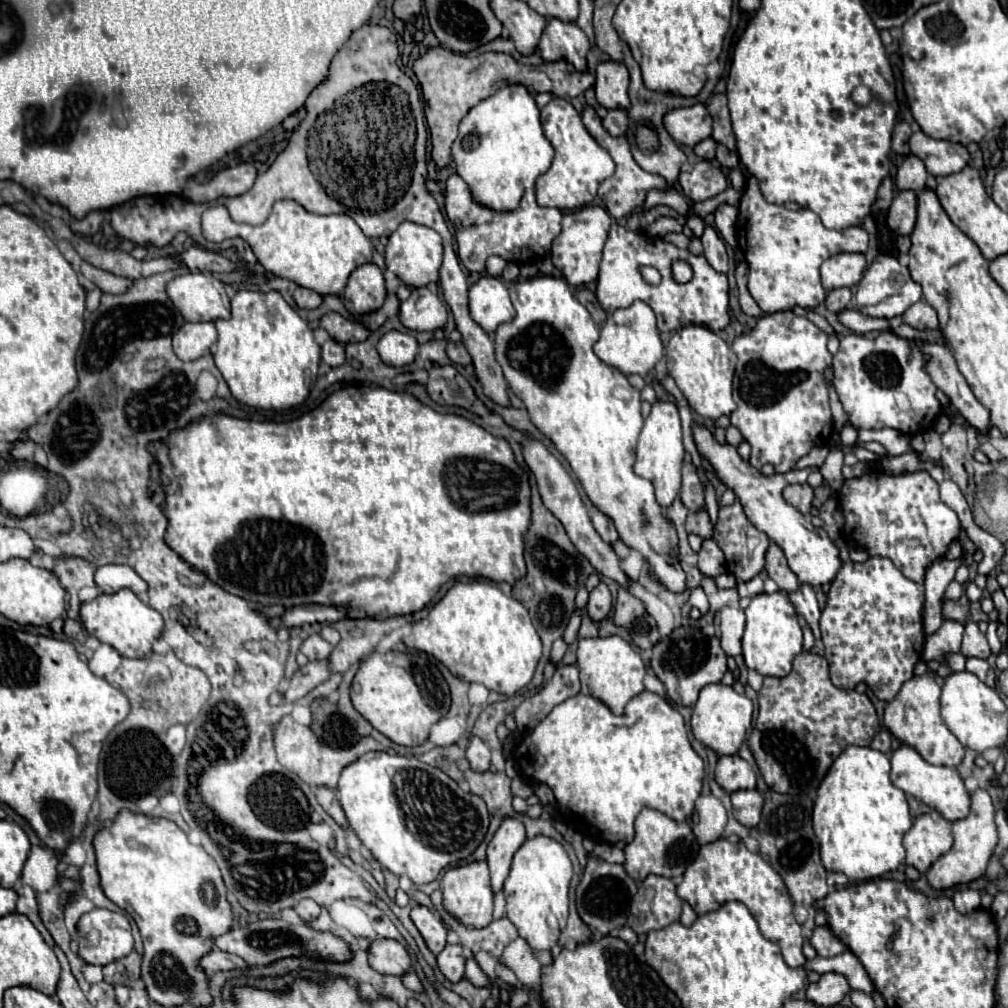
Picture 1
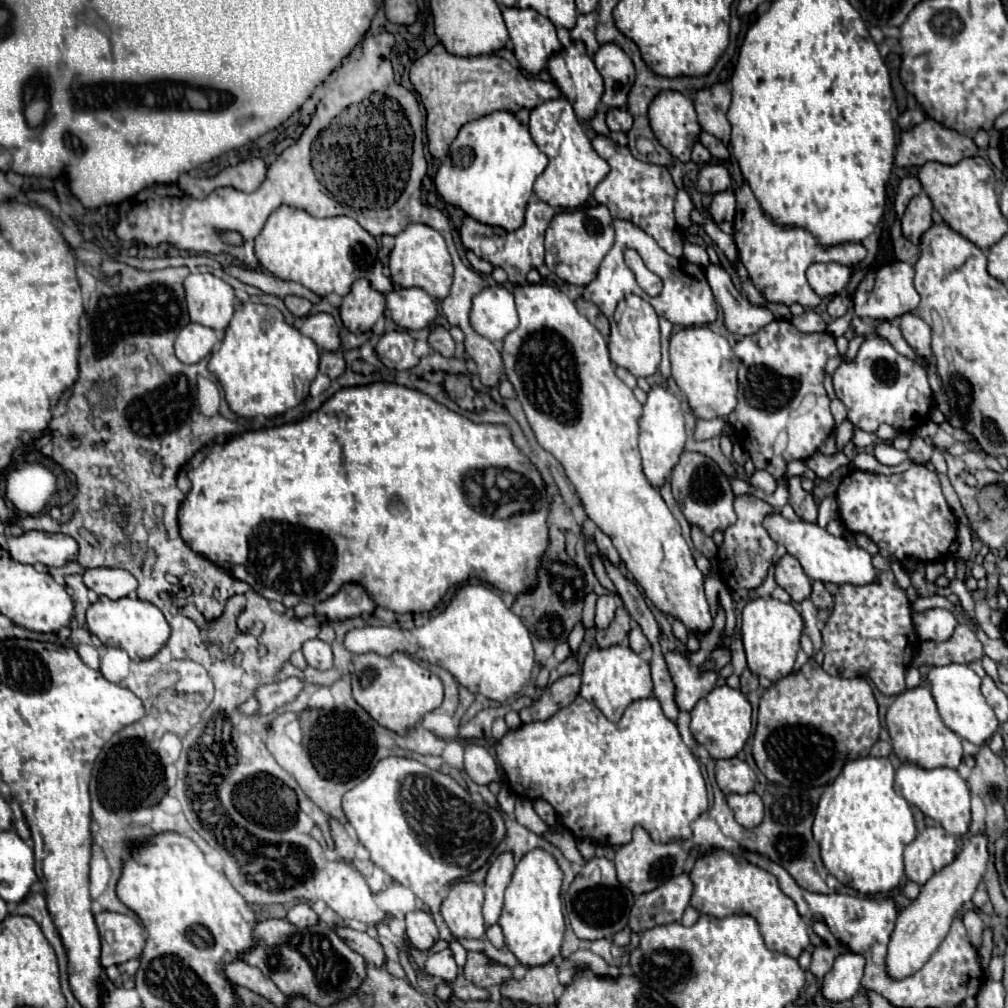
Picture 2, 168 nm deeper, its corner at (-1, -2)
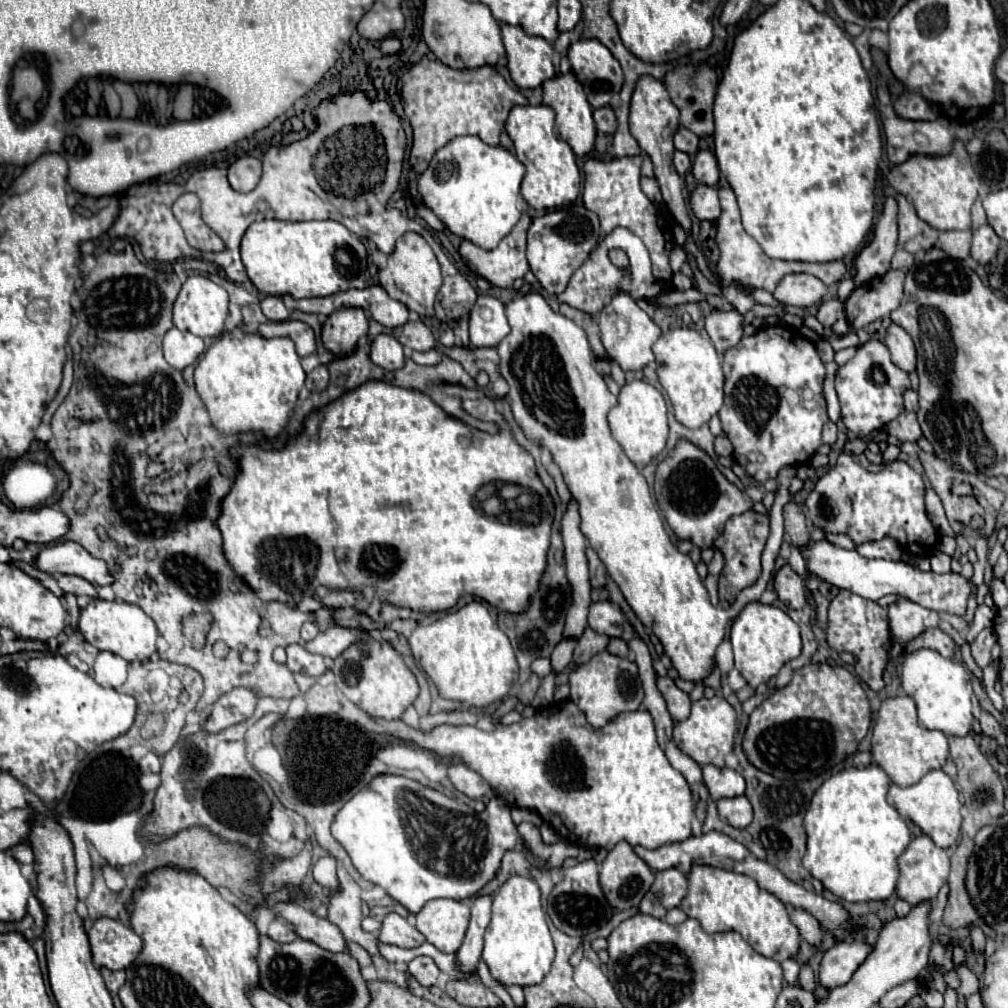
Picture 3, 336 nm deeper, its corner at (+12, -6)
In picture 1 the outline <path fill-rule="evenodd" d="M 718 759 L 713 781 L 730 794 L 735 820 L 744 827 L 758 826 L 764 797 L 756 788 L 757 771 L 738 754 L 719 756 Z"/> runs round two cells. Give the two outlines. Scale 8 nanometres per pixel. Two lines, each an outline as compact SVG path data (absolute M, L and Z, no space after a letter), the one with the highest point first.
M738 754L719 756L714 779L726 793L757 789L757 771Z
M757 789L739 790L730 793L732 812L735 820L744 827L758 826L762 818L764 797Z

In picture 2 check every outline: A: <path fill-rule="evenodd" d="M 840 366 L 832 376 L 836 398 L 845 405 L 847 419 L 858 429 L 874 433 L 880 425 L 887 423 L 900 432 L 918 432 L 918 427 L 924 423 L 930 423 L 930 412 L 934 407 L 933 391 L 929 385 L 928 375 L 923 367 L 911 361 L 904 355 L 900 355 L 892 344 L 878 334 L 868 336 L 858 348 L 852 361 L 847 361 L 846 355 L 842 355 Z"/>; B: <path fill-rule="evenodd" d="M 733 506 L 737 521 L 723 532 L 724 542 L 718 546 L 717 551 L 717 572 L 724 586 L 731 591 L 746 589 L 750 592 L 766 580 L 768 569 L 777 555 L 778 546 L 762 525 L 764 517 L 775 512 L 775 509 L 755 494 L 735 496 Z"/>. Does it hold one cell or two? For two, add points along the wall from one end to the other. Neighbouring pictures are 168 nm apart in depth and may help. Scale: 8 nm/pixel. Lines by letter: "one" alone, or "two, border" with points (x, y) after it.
A: one
B: one

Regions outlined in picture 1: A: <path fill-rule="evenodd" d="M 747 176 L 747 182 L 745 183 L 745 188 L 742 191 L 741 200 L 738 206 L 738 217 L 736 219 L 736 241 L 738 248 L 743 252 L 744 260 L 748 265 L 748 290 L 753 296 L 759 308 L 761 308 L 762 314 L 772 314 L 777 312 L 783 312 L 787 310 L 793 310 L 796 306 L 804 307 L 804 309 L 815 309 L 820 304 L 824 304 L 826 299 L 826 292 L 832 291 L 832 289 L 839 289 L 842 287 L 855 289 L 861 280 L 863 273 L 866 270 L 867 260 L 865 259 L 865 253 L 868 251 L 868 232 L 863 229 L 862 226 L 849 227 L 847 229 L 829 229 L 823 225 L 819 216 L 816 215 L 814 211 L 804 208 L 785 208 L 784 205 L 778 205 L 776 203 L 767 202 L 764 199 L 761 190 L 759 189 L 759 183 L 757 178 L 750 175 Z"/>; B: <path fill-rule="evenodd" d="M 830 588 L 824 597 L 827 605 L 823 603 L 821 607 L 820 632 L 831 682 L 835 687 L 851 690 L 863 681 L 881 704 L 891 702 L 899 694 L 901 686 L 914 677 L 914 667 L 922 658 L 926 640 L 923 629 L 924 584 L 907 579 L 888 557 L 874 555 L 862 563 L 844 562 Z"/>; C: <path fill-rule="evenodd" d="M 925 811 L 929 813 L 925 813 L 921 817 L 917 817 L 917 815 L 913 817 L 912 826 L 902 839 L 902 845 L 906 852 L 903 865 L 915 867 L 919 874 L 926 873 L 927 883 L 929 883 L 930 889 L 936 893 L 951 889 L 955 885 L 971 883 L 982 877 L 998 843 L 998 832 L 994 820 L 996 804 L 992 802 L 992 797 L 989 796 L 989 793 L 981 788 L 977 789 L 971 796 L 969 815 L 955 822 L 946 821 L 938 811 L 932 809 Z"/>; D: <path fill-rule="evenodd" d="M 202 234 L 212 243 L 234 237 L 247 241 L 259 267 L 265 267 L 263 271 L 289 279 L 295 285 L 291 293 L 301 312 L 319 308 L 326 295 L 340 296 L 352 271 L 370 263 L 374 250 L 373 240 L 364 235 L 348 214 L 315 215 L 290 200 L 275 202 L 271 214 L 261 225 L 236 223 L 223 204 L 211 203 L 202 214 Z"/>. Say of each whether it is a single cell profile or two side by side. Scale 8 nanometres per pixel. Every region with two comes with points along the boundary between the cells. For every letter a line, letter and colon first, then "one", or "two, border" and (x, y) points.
A: two, border (863, 254), (846, 250), (831, 255), (819, 267), (820, 283), (825, 292)
B: one
C: two, border (952, 822), (951, 836), (953, 842), (950, 849), (940, 856), (926, 872)
D: two, border (295, 286), (299, 285), (310, 288), (323, 296)

